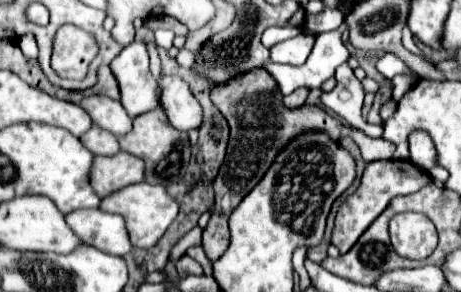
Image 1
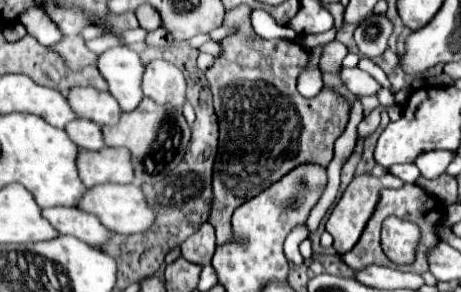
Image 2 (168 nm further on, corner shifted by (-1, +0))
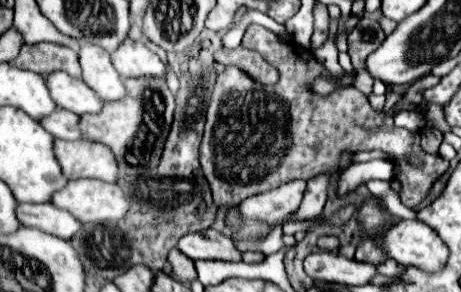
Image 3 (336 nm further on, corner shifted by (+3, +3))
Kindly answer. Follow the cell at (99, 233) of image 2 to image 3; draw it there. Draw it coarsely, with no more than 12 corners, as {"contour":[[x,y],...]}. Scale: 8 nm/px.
{"contour":[[22,203],[22,225],[72,239],[82,223],[52,203]]}

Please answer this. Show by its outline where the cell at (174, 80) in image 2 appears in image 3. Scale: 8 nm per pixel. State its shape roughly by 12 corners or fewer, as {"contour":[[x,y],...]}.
{"contour":[[140,41],[112,53],[122,77],[166,81],[168,67]]}

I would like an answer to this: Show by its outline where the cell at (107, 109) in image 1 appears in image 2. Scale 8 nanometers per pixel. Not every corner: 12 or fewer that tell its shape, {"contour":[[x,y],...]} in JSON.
{"contour":[[70,88],[66,100],[76,116],[98,126],[122,114],[110,92]]}

